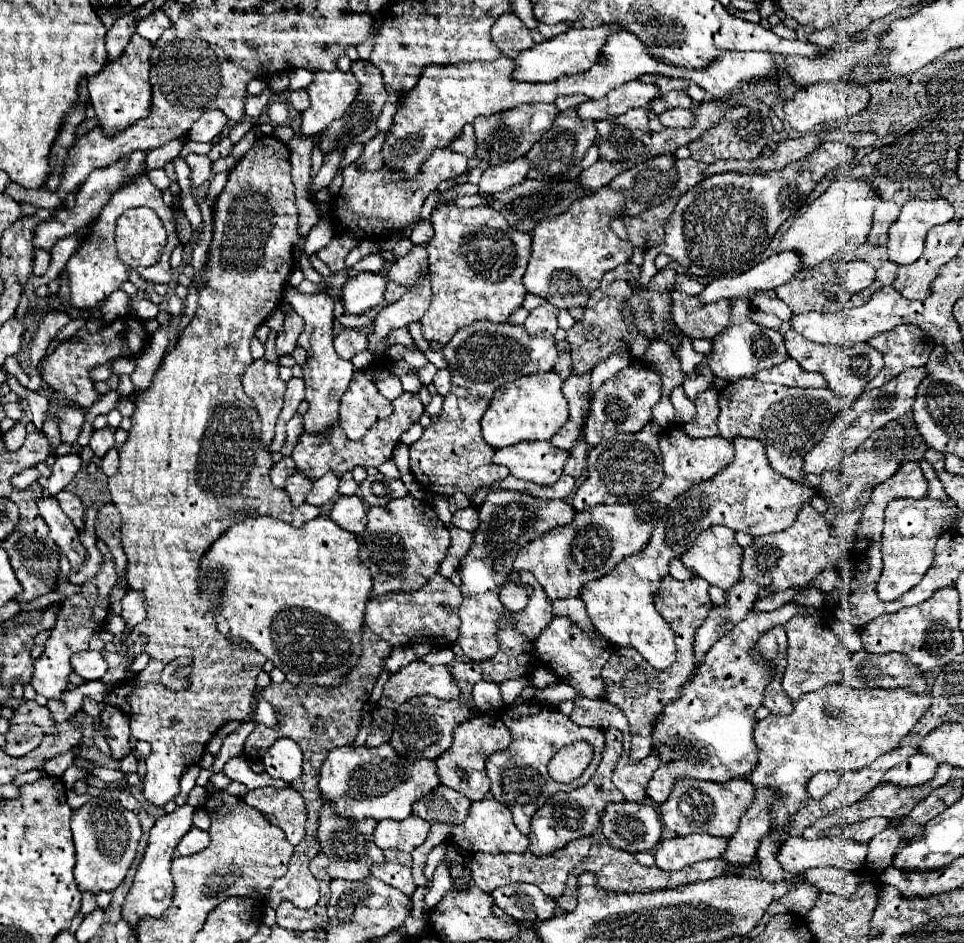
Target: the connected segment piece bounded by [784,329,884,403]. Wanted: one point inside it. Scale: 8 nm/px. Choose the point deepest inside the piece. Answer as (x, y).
(847, 370)

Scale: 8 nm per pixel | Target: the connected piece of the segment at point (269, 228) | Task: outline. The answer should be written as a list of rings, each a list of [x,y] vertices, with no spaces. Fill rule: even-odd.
[[[264,135],[230,171],[228,183],[216,203],[212,255],[206,273],[208,285],[200,291],[196,315],[178,337],[174,351],[164,355],[162,367],[150,387],[136,397],[136,413],[132,415],[128,441],[120,449],[118,473],[108,479],[112,503],[122,515],[122,545],[128,557],[126,579],[130,589],[146,595],[146,619],[132,629],[126,649],[132,649],[134,639],[146,635],[148,643],[144,651],[150,653],[150,661],[134,681],[112,689],[106,701],[130,715],[132,737],[152,745],[152,753],[146,759],[144,797],[156,807],[164,807],[180,793],[178,781],[182,773],[202,759],[208,741],[228,719],[250,721],[256,677],[266,663],[264,655],[254,647],[234,645],[216,631],[214,609],[225,580],[221,575],[211,575],[205,583],[206,591],[200,591],[200,561],[204,551],[224,535],[224,531],[246,517],[270,515],[292,527],[304,527],[304,523],[320,515],[320,507],[308,503],[294,507],[284,489],[272,487],[270,467],[274,461],[262,449],[260,417],[240,383],[244,367],[252,363],[250,341],[254,331],[280,305],[282,289],[292,275],[292,251],[298,241],[296,225],[298,209],[294,205],[294,183],[290,177],[290,151],[276,137]],[[182,655],[194,661],[192,673],[188,675],[190,685],[186,693],[174,693],[162,685],[160,673]]]

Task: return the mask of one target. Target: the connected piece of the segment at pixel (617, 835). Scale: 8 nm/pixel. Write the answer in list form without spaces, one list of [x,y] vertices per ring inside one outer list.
[[[610,803],[600,819],[612,847],[628,853],[652,851],[662,837],[662,821],[648,803]]]

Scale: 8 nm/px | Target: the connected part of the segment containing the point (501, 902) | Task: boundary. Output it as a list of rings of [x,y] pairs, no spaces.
[[[510,883],[492,891],[496,905],[516,921],[546,921],[554,917],[554,899],[544,895],[536,885]]]

